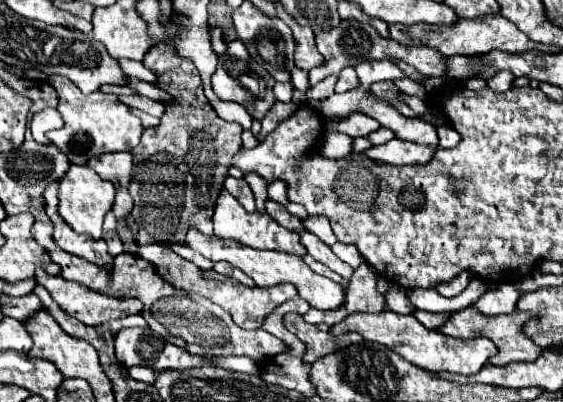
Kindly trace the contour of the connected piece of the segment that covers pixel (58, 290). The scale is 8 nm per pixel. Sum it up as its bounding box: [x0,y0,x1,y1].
[36,270,142,326]

